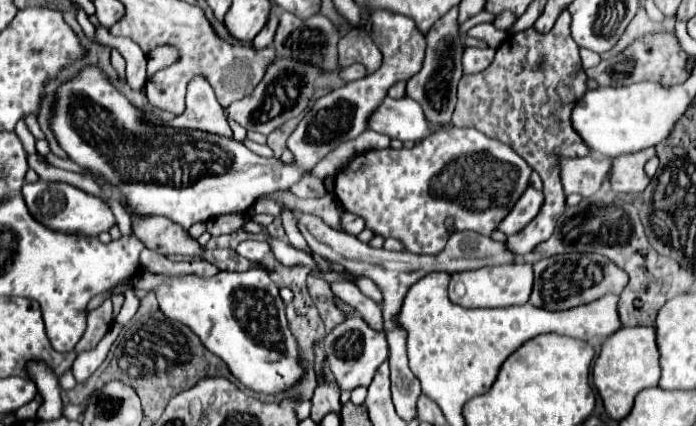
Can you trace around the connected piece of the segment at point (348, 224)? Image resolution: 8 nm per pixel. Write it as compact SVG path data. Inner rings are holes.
M343 212L341 214L341 226L343 226L343 230L345 232L349 232L349 234L353 234L353 236L357 236L363 228L365 228L365 222L359 218L359 216L355 216L355 214L347 214L347 212Z

